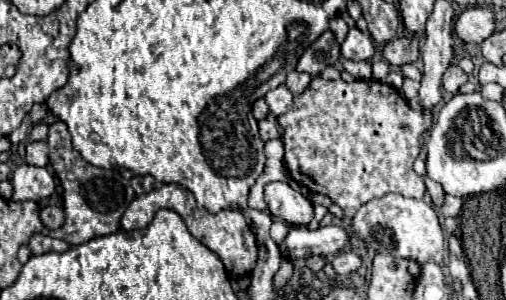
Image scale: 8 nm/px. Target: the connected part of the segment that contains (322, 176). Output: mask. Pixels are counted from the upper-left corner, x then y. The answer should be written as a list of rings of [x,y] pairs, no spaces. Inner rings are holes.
[[[315,76],[311,80],[311,84],[299,94],[293,98],[293,108],[279,116],[279,124],[283,128],[283,134],[281,134],[281,140],[283,140],[283,148],[285,148],[285,168],[289,172],[289,176],[299,184],[299,186],[305,186],[309,192],[319,192],[319,194],[325,194],[329,196],[337,206],[341,206],[345,218],[353,218],[355,212],[359,210],[361,204],[373,200],[373,198],[381,198],[389,192],[397,192],[397,194],[403,194],[403,196],[411,196],[411,198],[423,198],[425,196],[425,182],[421,176],[417,176],[413,172],[413,162],[415,158],[419,156],[419,150],[421,150],[421,136],[423,132],[427,132],[433,124],[433,116],[431,116],[431,110],[425,110],[425,112],[419,112],[419,110],[413,110],[407,100],[389,84],[385,82],[379,82],[379,80],[355,80],[355,82],[345,82],[345,80],[325,80],[321,76]]]

